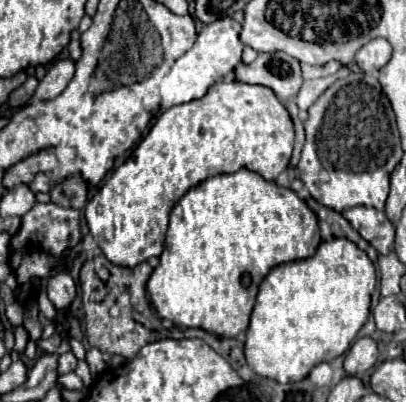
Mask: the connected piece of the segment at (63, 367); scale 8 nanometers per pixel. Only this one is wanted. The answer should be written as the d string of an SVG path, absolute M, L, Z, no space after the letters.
M72 351L60 355L60 359L58 359L58 373L62 375L62 373L70 373L70 371L74 371L74 369L76 369L76 363L78 363L78 359L74 357Z

